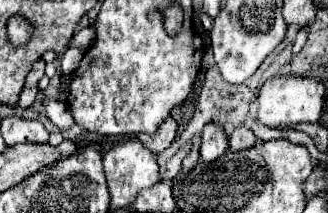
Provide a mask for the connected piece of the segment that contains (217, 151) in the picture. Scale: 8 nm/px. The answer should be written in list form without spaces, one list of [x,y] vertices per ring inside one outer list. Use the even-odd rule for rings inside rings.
[[[209,123],[203,129],[203,143],[201,143],[201,163],[209,165],[217,159],[221,159],[227,151],[227,135],[223,129],[215,127],[213,123]]]

